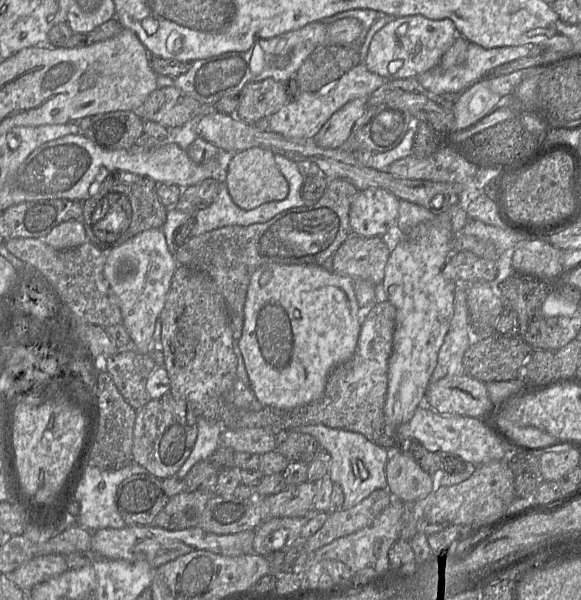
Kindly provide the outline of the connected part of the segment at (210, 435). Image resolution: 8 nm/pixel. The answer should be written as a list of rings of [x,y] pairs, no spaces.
[[[197,416],[198,434],[194,447],[177,472],[177,476],[185,478],[191,467],[202,460],[208,460],[221,445],[220,436],[224,429],[218,422],[207,420],[204,416]]]

